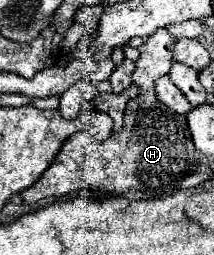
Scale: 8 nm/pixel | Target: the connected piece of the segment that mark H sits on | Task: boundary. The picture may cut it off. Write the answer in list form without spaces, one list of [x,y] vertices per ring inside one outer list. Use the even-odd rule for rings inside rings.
[[[158,29],[144,41],[132,75],[132,83],[140,88],[140,93],[128,103],[124,127],[118,133],[112,133],[104,143],[94,141],[88,131],[78,131],[68,137],[54,163],[32,187],[22,191],[24,203],[36,205],[44,197],[62,197],[80,189],[106,191],[124,197],[132,197],[130,193],[140,193],[138,197],[160,197],[172,193],[178,183],[188,177],[196,165],[196,149],[192,145],[190,131],[186,129],[186,115],[182,114],[188,113],[192,107],[184,93],[178,91],[168,77],[173,62],[172,45],[174,39],[170,33],[166,33],[166,29]],[[166,105],[176,113],[172,113]],[[132,106],[138,106],[138,109],[132,111]]]

